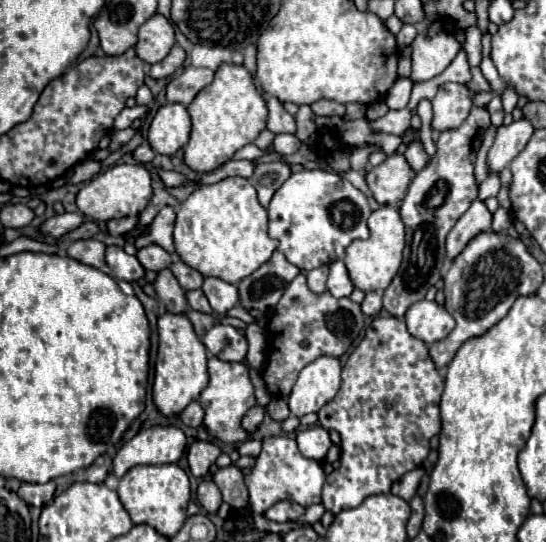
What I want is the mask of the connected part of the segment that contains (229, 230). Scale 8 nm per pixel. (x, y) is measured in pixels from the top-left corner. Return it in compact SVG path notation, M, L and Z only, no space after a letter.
M239 176L197 188L177 210L173 240L175 252L187 266L229 284L253 274L279 246L267 232L267 210L259 204L255 188Z

